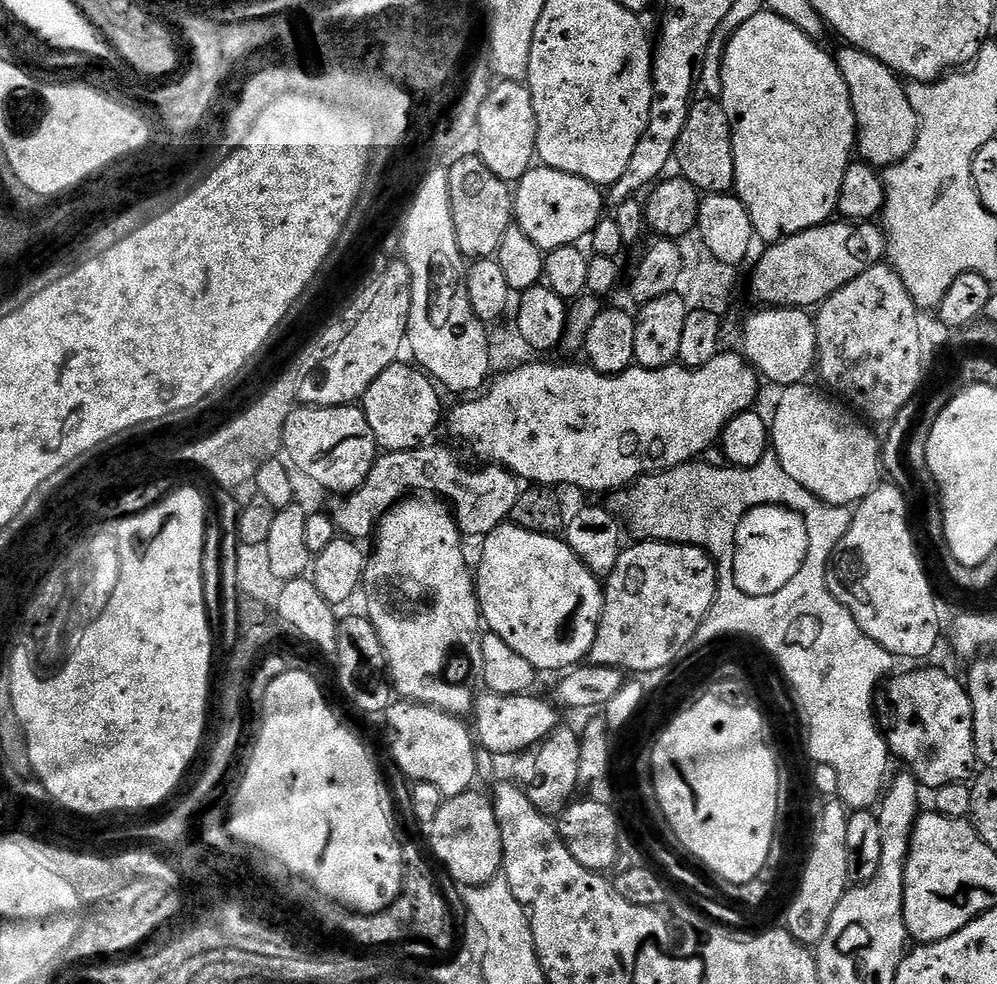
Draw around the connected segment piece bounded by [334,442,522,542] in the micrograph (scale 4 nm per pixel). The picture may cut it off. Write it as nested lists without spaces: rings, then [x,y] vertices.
[[[425,442],[418,448],[402,450],[401,452],[384,452],[377,455],[374,466],[366,478],[366,482],[355,492],[349,492],[343,497],[344,500],[334,511],[334,519],[337,529],[345,537],[357,542],[375,533],[382,517],[392,509],[395,504],[400,503],[409,494],[431,494],[441,501],[450,505],[450,511],[456,520],[456,527],[460,529],[465,537],[477,536],[483,538],[489,536],[497,526],[505,523],[511,517],[514,502],[518,502],[522,491],[522,484],[517,477],[513,476],[506,468],[499,466],[480,466],[477,472],[471,472],[466,465],[460,464],[460,460],[448,448],[443,448],[437,442]]]

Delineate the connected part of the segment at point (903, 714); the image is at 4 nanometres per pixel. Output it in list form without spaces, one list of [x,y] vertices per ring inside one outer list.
[[[920,668],[900,676],[888,688],[888,700],[892,703],[892,729],[887,729],[886,739],[891,755],[905,764],[916,783],[928,790],[947,784],[963,784],[974,776],[972,767],[977,767],[974,746],[974,710],[968,697],[967,687],[960,684],[948,672],[940,668]]]

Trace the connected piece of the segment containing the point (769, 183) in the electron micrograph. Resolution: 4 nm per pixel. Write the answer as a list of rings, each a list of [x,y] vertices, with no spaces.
[[[763,10],[756,17],[750,18],[730,38],[728,44],[723,45],[724,65],[720,68],[720,93],[718,99],[725,108],[731,124],[731,140],[733,148],[734,170],[736,181],[734,192],[740,197],[750,214],[753,233],[760,236],[764,242],[775,242],[785,240],[787,236],[798,234],[802,230],[810,230],[820,224],[827,224],[837,215],[836,203],[842,190],[842,178],[844,171],[854,160],[854,149],[856,146],[856,119],[850,102],[850,90],[846,90],[846,82],[838,70],[833,53],[827,52],[815,39],[808,37],[792,25],[786,17]]]

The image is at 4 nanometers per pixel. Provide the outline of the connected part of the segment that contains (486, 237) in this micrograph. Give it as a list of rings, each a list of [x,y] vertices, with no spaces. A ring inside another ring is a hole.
[[[479,155],[453,162],[447,169],[451,192],[451,214],[459,250],[468,260],[491,259],[502,236],[514,220],[514,194],[507,181],[498,178]]]

